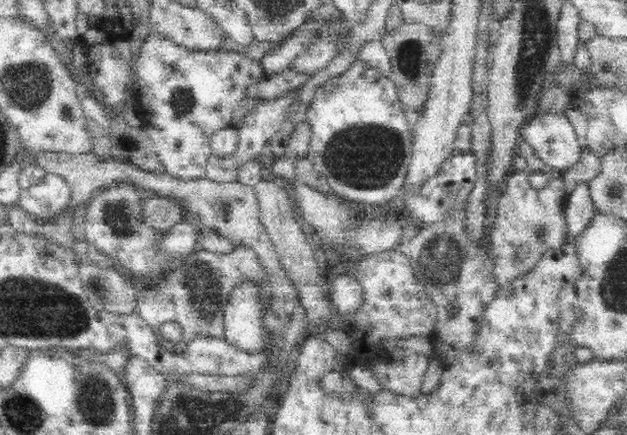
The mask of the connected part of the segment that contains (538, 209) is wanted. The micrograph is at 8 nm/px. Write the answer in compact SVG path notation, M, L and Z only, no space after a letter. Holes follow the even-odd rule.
M517 141L514 149L515 154L526 159L526 167L509 173L506 187L496 203L496 215L488 220L492 226L488 245L499 285L506 285L514 277L531 273L548 251L563 248L566 244L574 244L578 239L568 226L569 191L565 183L565 169L544 166L526 142ZM533 172L543 172L547 176L549 183L544 189L533 189L530 186L528 176ZM539 232L542 237L537 236Z

